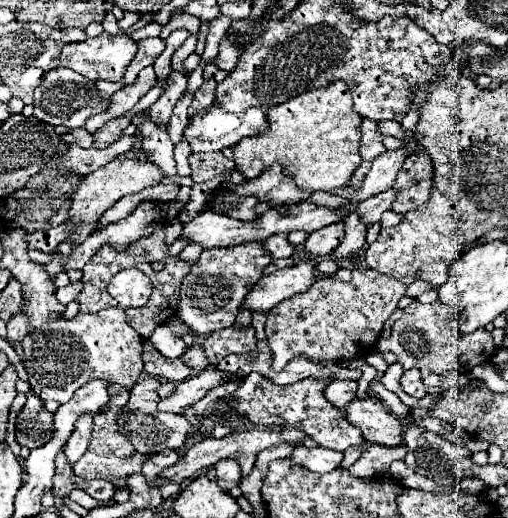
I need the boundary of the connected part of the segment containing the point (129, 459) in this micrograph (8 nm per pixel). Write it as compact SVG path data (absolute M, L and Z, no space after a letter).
M108 384L108 394L110 394L110 402L106 404L106 408L102 412L98 412L94 416L94 426L92 426L92 440L90 440L90 446L86 450L86 454L74 464L74 474L84 478L84 480L90 480L90 478L100 478L100 480L108 480L116 486L116 492L114 492L114 502L126 502L130 498L130 486L122 486L118 488L120 480L122 482L128 482L128 478L132 474L138 474L142 472L142 464L150 458L150 454L138 454L134 450L134 446L130 444L130 440L126 440L126 436L118 430L118 414L122 410L122 406L128 402L128 396L130 396L130 390L128 388L122 388L118 384Z

